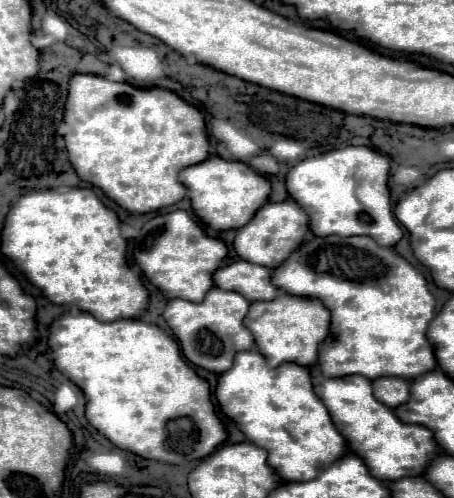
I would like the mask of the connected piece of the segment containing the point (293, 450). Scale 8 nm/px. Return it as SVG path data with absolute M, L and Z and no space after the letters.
M258 350L238 352L232 368L218 378L216 398L222 412L238 424L246 438L268 450L268 464L282 480L312 480L328 464L348 454L348 444L316 396L306 366L288 362L270 368Z

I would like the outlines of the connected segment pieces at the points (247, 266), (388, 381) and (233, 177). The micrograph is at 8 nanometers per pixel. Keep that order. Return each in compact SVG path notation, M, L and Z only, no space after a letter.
M234 262L216 270L214 282L220 290L240 292L246 300L274 300L278 288L272 284L272 270L252 262Z
M380 378L372 382L374 386L374 396L382 400L388 408L398 408L408 402L410 398L410 384L404 378Z
M210 156L192 168L184 168L184 172L180 172L180 182L186 184L192 194L192 208L196 216L214 230L242 228L268 202L272 192L270 182L254 168L244 162L224 160L220 156Z

